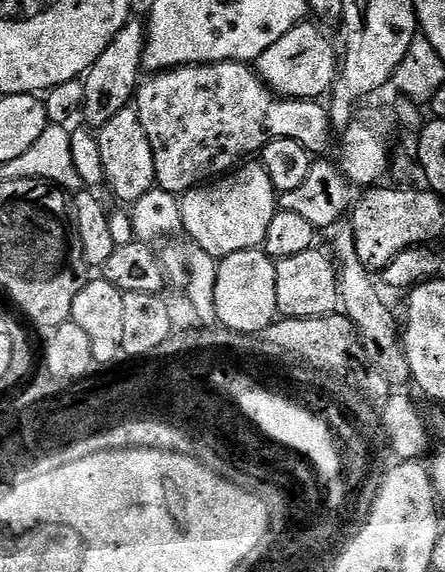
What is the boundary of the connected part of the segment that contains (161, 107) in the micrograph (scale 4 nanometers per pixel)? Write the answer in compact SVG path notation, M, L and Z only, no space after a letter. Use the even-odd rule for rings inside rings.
M225 60L219 64L189 64L187 68L172 68L169 72L147 75L139 83L136 107L140 126L148 134L152 148L152 162L156 166L154 183L159 189L181 194L197 188L215 178L221 178L239 167L253 154L261 153L268 142L288 138L300 142L311 154L322 154L330 144L330 114L325 103L318 100L288 100L279 98L263 84L257 71L250 64L237 64ZM320 119L318 135L306 134Z

